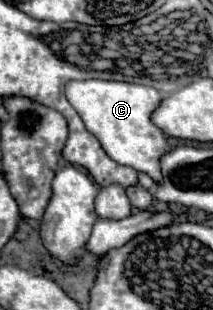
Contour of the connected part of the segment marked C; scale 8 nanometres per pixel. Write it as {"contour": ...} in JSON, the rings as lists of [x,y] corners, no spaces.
{"contour":[[[83,80],[67,84],[67,100],[83,118],[87,130],[97,136],[109,158],[119,164],[131,166],[149,174],[161,184],[161,152],[169,152],[167,136],[151,122],[151,114],[161,104],[163,96],[155,88],[129,84],[129,82],[107,82],[107,80]]]}

